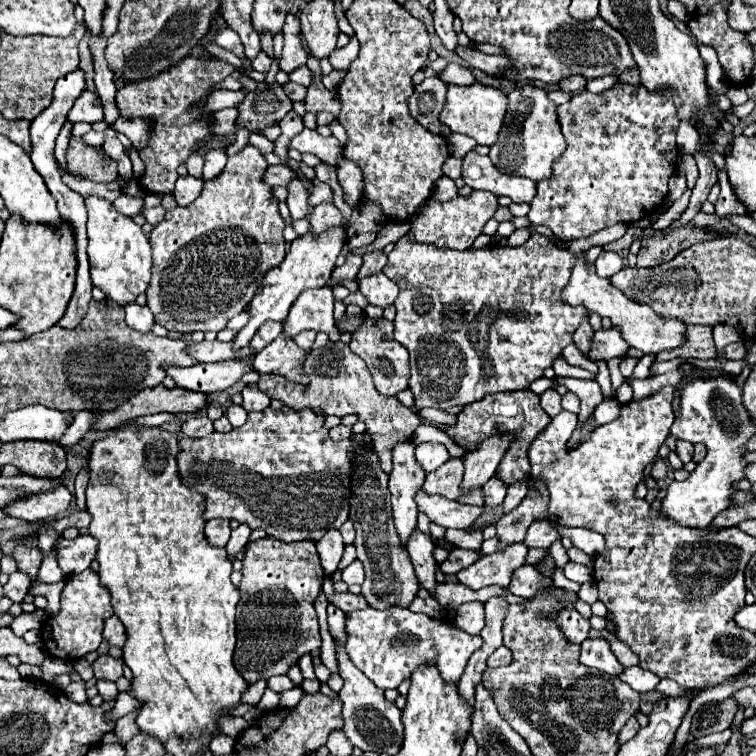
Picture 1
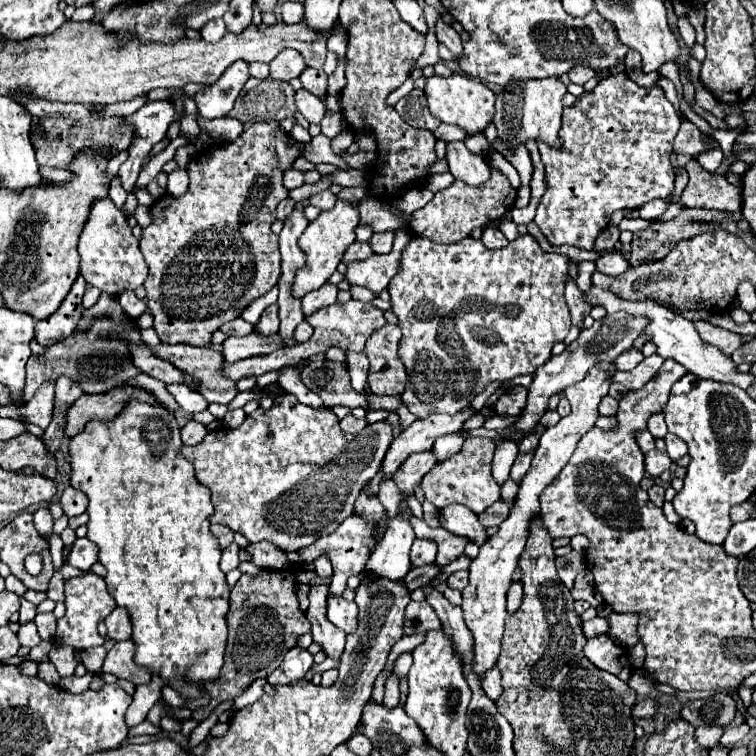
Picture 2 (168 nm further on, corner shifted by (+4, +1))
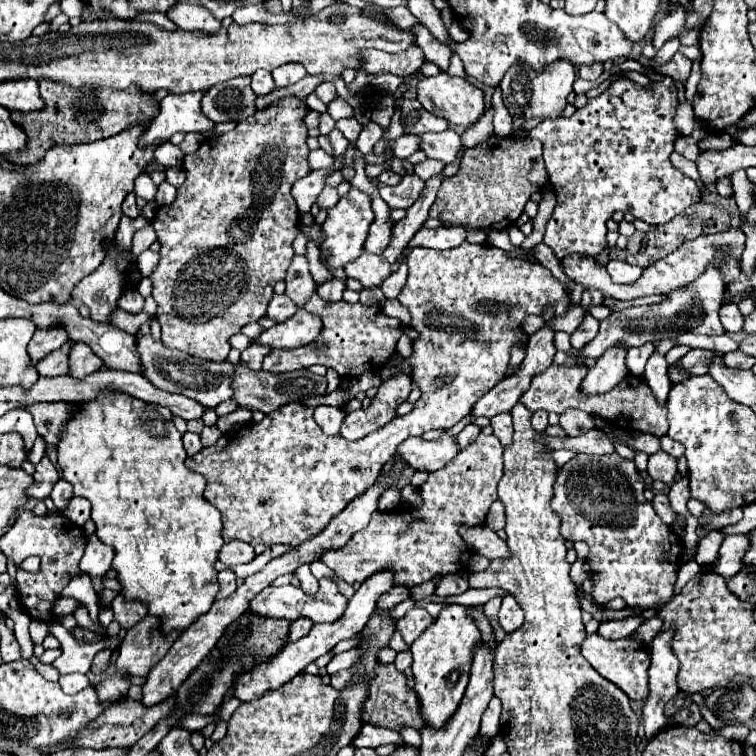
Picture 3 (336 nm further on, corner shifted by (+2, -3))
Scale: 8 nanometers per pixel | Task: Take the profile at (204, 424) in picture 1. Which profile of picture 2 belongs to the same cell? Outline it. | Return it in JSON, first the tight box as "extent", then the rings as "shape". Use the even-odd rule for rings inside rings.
{"extent":[182,421,208,445],"shape":[[[188,421],[182,427],[182,441],[184,441],[184,445],[198,445],[206,435],[208,435],[208,429],[202,423]]]}

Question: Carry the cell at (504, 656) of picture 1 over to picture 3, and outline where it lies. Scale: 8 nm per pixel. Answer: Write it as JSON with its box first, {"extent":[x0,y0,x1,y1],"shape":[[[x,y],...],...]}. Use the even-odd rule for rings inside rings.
{"extent":[478,697,500,743],"shape":[[[492,697],[486,713],[482,715],[482,725],[478,731],[478,737],[482,737],[486,743],[490,743],[490,739],[494,739],[500,733],[500,703],[496,697]]]}

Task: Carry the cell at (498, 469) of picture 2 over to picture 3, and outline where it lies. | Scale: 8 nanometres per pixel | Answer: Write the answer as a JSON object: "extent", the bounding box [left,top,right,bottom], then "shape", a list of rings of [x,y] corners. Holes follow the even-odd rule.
{"extent":[490,413,512,447],"shape":[[[498,413],[490,419],[490,425],[494,429],[494,435],[500,439],[500,443],[504,447],[510,445],[510,439],[512,439],[512,419],[510,419],[510,413]]]}

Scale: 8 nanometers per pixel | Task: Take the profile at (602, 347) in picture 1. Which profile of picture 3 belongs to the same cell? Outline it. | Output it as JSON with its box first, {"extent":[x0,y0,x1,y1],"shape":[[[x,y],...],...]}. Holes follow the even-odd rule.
{"extent":[554,263,726,365],"shape":[[[710,263],[696,281],[682,287],[680,291],[674,291],[674,293],[666,295],[664,301],[660,301],[656,305],[632,307],[632,309],[626,309],[626,311],[620,311],[620,313],[612,313],[608,319],[600,321],[598,335],[584,349],[580,349],[580,357],[570,357],[570,355],[558,351],[554,355],[554,363],[584,365],[586,357],[598,359],[612,345],[624,345],[626,349],[630,349],[630,347],[640,347],[648,341],[652,341],[652,343],[662,341],[670,335],[680,335],[684,331],[698,333],[698,335],[722,335],[722,333],[726,333],[720,319],[718,319],[718,311],[720,311],[720,305],[722,305],[722,299],[724,299],[722,291],[724,291],[722,271],[718,267],[714,267],[714,263]]]}

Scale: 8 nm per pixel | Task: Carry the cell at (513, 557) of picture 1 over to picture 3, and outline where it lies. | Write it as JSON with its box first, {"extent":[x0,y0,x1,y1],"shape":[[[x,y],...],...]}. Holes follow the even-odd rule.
{"extent":[434,573,468,597],"shape":[[[466,573],[462,575],[444,575],[438,583],[436,583],[436,589],[434,589],[434,595],[438,597],[448,597],[448,595],[460,595],[468,589],[468,583],[466,583]]]}

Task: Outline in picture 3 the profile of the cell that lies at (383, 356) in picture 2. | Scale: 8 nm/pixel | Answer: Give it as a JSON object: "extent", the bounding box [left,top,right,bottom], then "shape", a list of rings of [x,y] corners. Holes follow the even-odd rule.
{"extent":[340,375,412,441],"shape":[[[398,375],[384,381],[378,387],[378,393],[368,405],[368,409],[350,411],[344,417],[340,435],[348,441],[356,441],[384,427],[396,417],[396,409],[408,399],[410,391],[412,391],[412,379],[406,375]]]}

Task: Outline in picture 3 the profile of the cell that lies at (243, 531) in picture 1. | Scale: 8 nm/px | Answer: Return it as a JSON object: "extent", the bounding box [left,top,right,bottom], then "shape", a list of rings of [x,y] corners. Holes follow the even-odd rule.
{"extent":[216,571,236,601],"shape":[[[220,571],[218,573],[218,583],[220,583],[220,591],[216,595],[216,601],[226,599],[228,595],[232,595],[236,591],[236,575],[232,571]]]}

